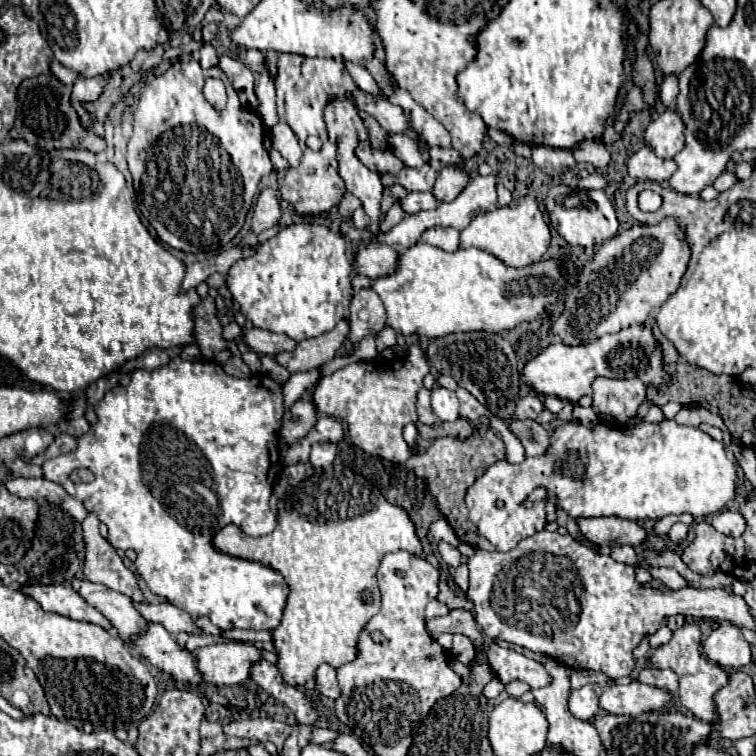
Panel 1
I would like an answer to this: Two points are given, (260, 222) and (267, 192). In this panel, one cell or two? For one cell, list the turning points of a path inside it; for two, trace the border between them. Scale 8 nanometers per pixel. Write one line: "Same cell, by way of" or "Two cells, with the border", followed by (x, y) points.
Same cell, by way of (267, 207)

